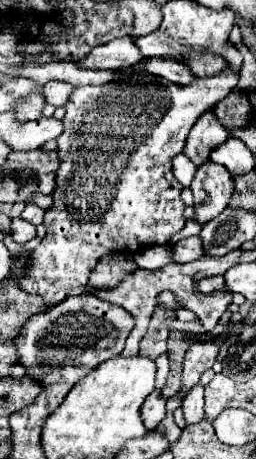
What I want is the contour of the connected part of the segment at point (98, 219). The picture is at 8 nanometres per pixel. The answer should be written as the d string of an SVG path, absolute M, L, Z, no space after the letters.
M228 67L224 71L220 71L220 75L212 75L212 77L204 77L204 79L194 79L194 83L188 83L188 85L178 85L178 83L168 83L166 79L160 79L156 75L148 75L148 73L138 73L138 77L134 77L134 83L132 85L124 85L124 83L108 83L108 85L100 85L100 87L78 87L74 89L74 93L70 95L68 103L66 103L66 117L64 117L64 133L58 137L58 153L60 153L60 173L56 177L56 183L58 183L58 189L54 191L52 199L54 199L54 205L52 209L46 211L46 217L44 217L44 225L46 225L46 237L42 239L42 243L32 251L32 259L30 259L30 265L28 265L28 277L20 279L20 289L30 293L30 295L40 295L44 297L44 301L48 305L56 305L56 303L62 303L64 299L72 297L72 295L82 295L84 289L86 289L86 283L88 283L88 277L90 273L94 271L94 265L98 263L100 257L108 255L108 253L136 253L136 251L144 251L146 247L152 247L152 245L164 245L172 235L176 235L184 225L186 225L186 219L184 219L184 201L180 199L180 193L182 193L182 185L176 181L176 177L172 175L172 157L182 153L184 149L184 143L186 143L186 135L188 131L192 129L192 125L196 123L196 119L210 111L220 99L224 99L230 91L234 91L238 85L238 73Z

